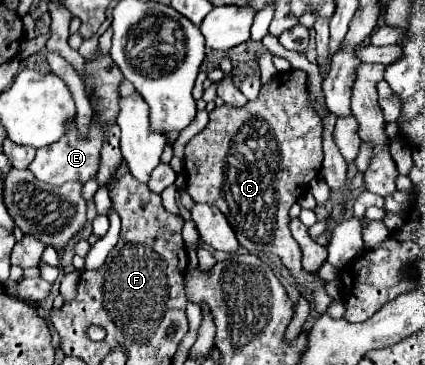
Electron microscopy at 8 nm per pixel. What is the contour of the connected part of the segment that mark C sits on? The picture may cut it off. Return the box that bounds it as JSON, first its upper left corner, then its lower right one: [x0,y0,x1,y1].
[185,71,333,313]

